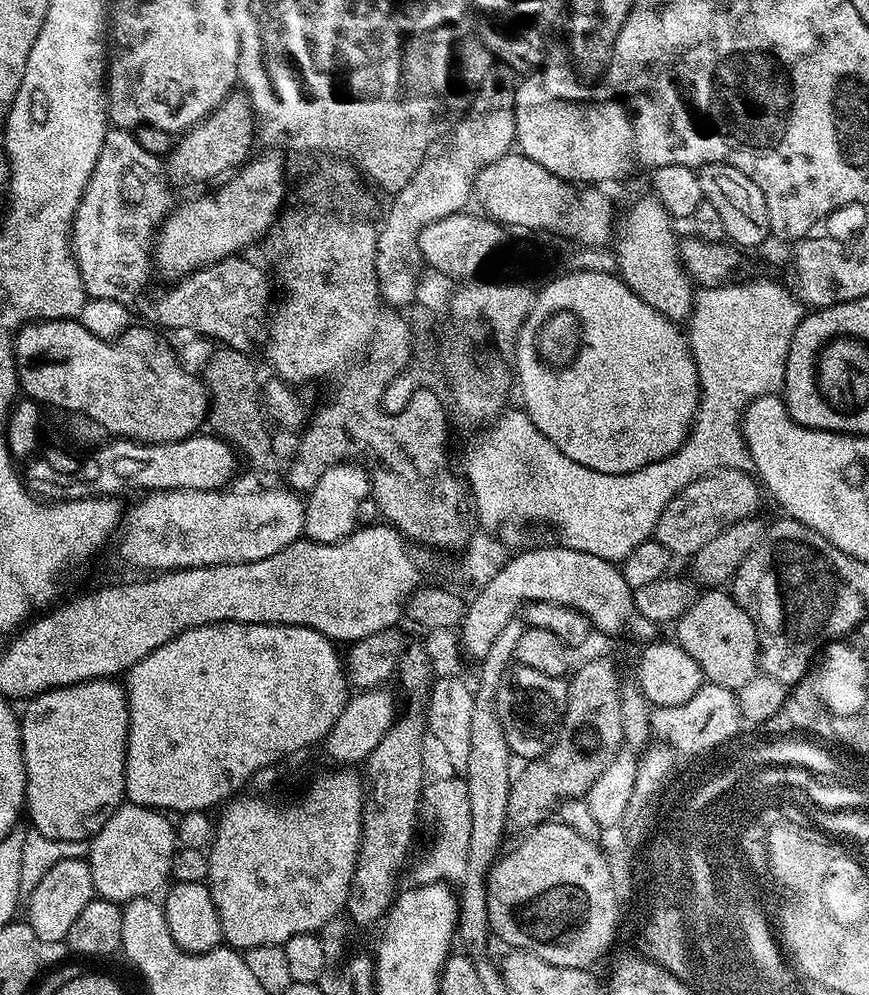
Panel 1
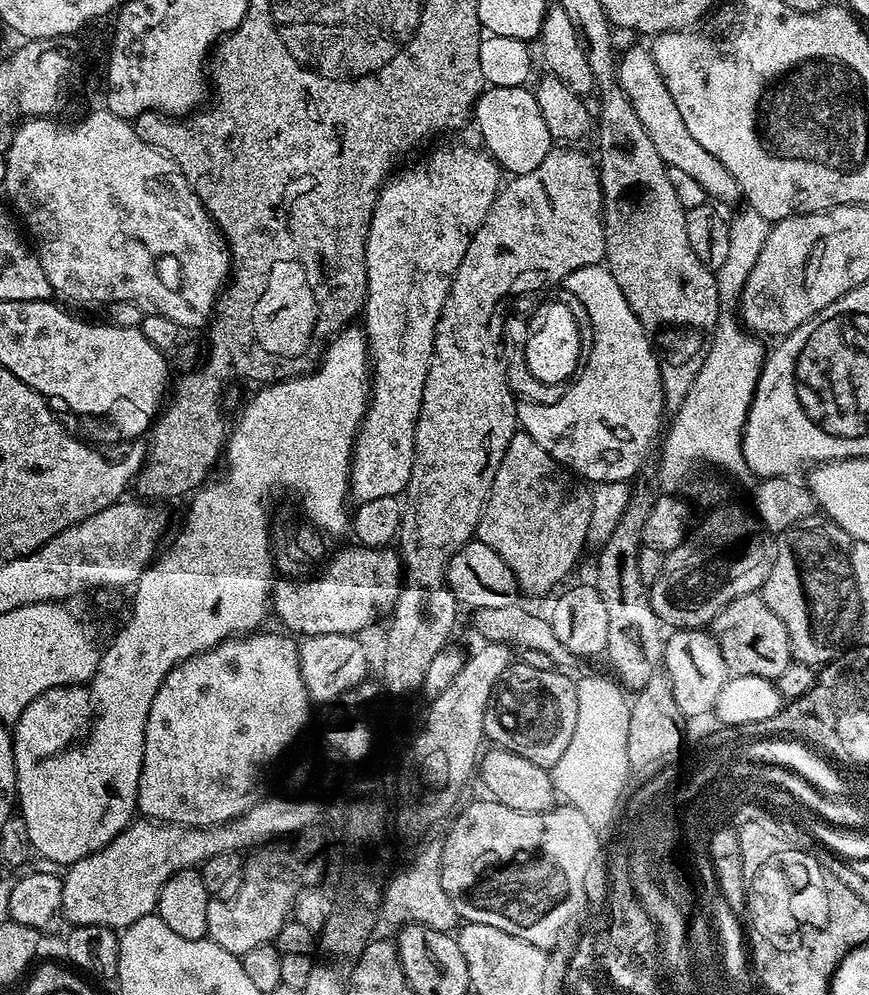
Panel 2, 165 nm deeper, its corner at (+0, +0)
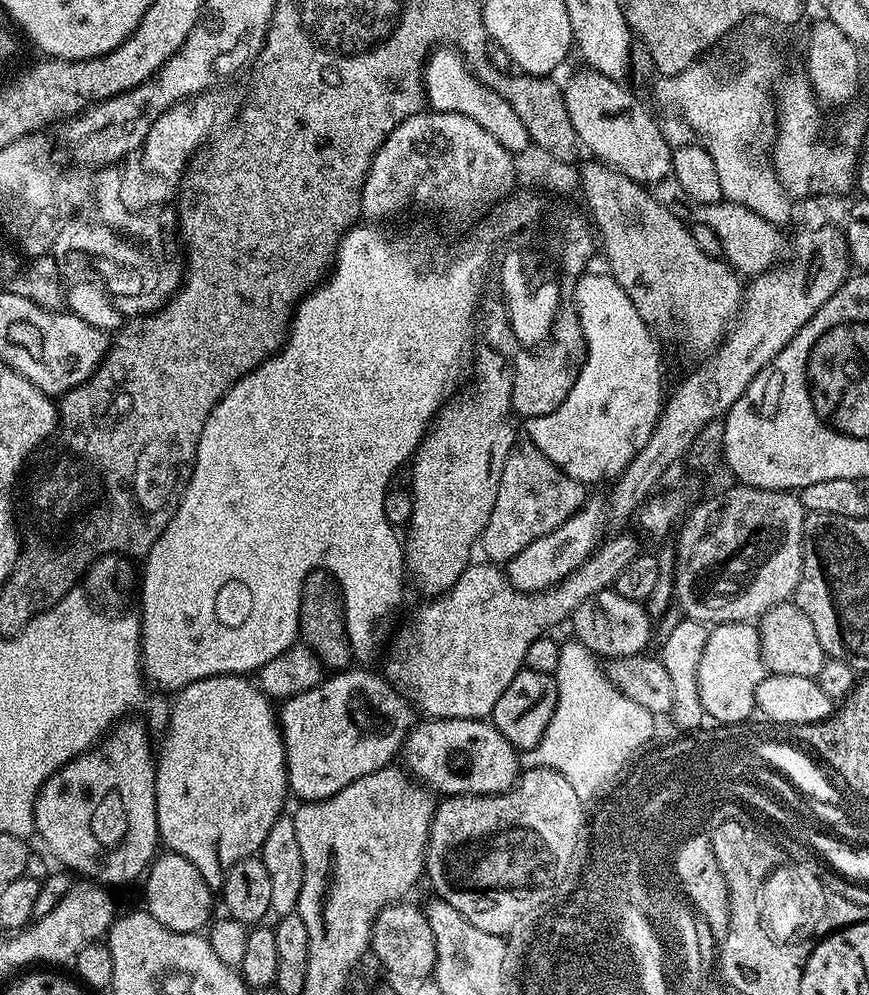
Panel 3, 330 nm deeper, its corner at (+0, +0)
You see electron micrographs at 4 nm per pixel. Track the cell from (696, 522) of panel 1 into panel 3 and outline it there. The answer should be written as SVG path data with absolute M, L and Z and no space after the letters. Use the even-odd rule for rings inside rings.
M611 536L574 574L544 592L518 590L501 569L499 572L495 568L495 563L469 563L449 592L429 599L428 605L391 637L382 664L383 675L405 700L419 711L421 708L425 717L438 720L491 717L494 702L502 698L502 690L524 668L530 642L551 633L551 628L558 627L563 620L565 623L586 598L609 591L619 572L641 555L642 548L634 537Z

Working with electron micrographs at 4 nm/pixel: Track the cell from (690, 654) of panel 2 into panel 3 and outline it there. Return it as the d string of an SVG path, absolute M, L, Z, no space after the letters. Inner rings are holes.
M752 622L715 625L709 631L698 658L697 696L703 715L708 715L712 719L709 721L717 725L745 723L752 716L751 712L757 711L756 691L765 675L757 625Z

